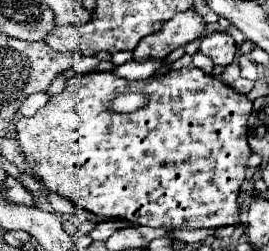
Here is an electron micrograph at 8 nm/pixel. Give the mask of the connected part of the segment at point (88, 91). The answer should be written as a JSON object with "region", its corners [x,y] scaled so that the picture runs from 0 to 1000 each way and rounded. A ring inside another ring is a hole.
{"region":[[[699,263],[677,279],[625,279],[617,295],[587,295],[550,319],[506,319],[506,327],[439,311],[416,287],[335,287],[335,295],[305,295],[290,311],[260,311],[245,351],[216,382],[193,382],[186,406],[156,438],[141,438],[141,454],[126,454],[119,470],[74,470],[59,486],[59,550],[74,566],[74,606],[97,622],[97,653],[112,669],[112,685],[134,709],[149,709],[178,757],[208,765],[238,789],[260,789],[297,829],[312,829],[342,853],[461,869],[513,900],[572,900],[572,908],[610,908],[610,916],[818,908],[818,900],[877,892],[877,876],[892,861],[885,781],[892,781],[892,741],[907,725],[907,693],[914,693],[914,645],[937,614],[937,598],[922,582],[922,542],[914,542],[914,518],[922,518],[914,486],[922,486],[929,446],[937,446],[937,398],[922,398],[914,375],[862,359],[825,319],[810,319],[788,295],[758,295],[729,263]],[[454,367],[543,367],[558,406],[491,454],[439,454],[439,446],[409,438],[409,398]]]}

